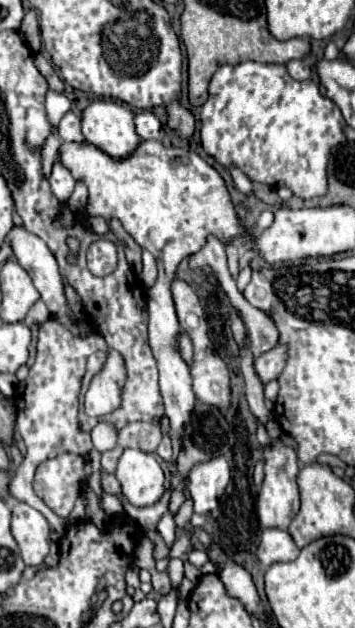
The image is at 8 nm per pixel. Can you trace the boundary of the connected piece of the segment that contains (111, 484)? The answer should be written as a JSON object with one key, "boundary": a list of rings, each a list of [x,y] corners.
{"boundary":[[[103,473],[101,483],[103,483],[103,491],[105,491],[105,493],[111,493],[111,495],[117,495],[119,499],[123,499],[123,495],[121,495],[121,487],[119,487],[119,481],[115,479],[115,475],[105,477],[105,473]]]}

